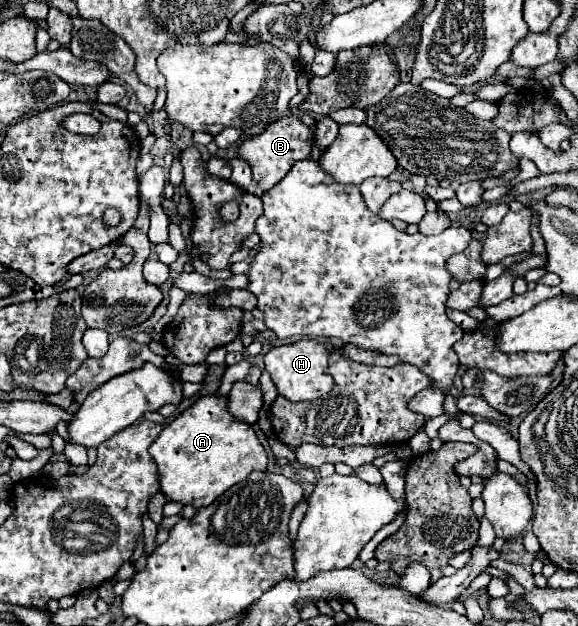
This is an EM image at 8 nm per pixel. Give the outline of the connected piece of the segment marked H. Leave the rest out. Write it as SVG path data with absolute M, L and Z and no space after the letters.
M300 339L290 345L274 347L266 353L266 371L278 387L278 393L290 401L316 401L334 387L334 379L328 375L328 347L318 339Z

